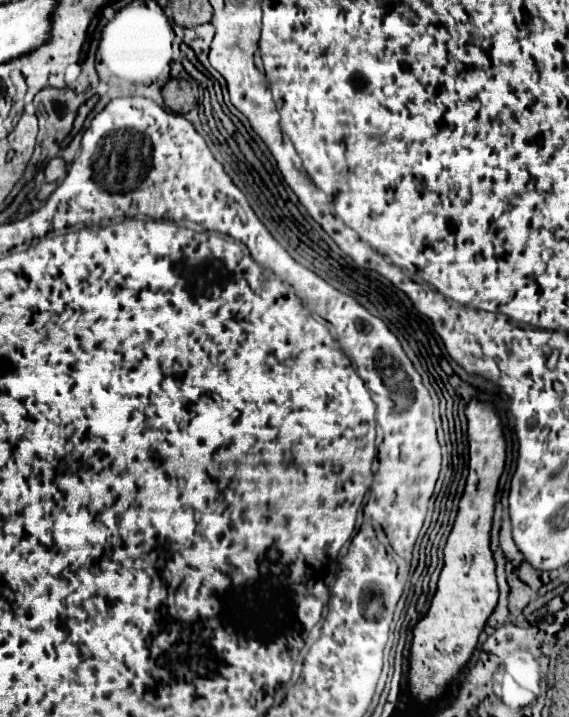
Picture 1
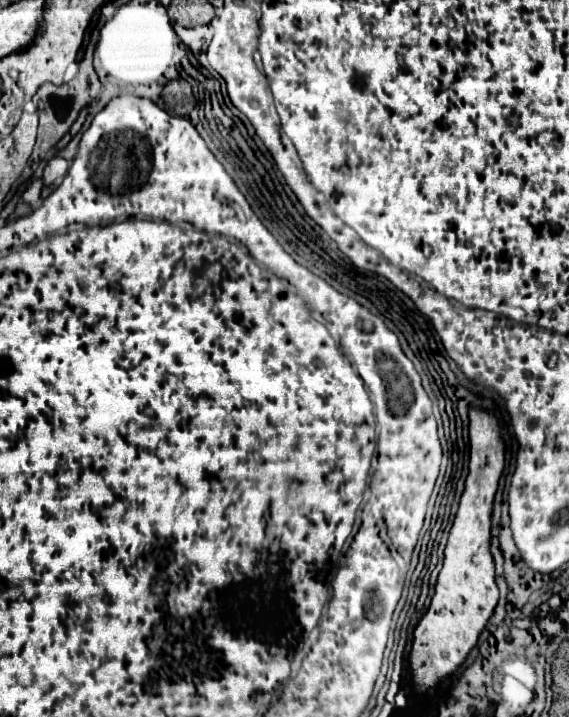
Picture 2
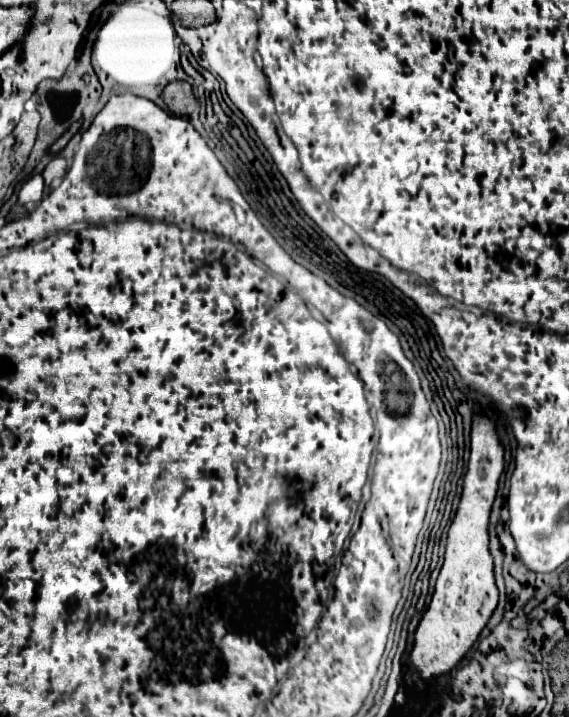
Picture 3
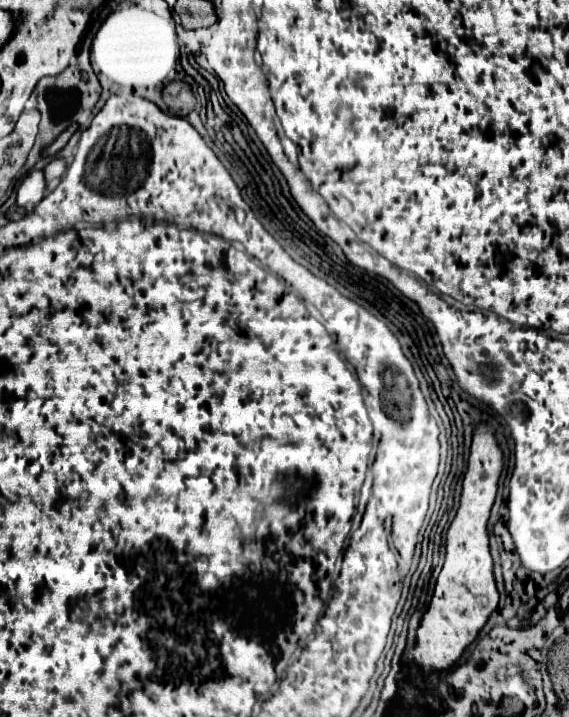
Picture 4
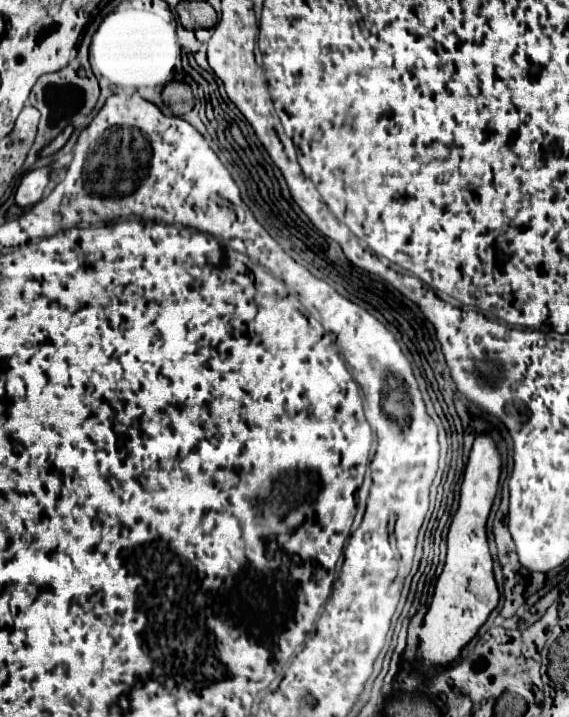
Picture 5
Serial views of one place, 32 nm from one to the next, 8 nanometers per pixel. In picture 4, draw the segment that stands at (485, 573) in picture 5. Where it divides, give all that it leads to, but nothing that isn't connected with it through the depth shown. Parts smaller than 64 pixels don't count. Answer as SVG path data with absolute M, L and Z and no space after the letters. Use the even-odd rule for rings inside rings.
M478 426L472 440L458 512L446 536L446 560L436 580L432 602L418 628L414 660L424 670L448 670L478 636L492 610L498 606L498 590L492 574L492 556L488 550L488 516L496 498L502 472L502 450L496 444L490 426Z

